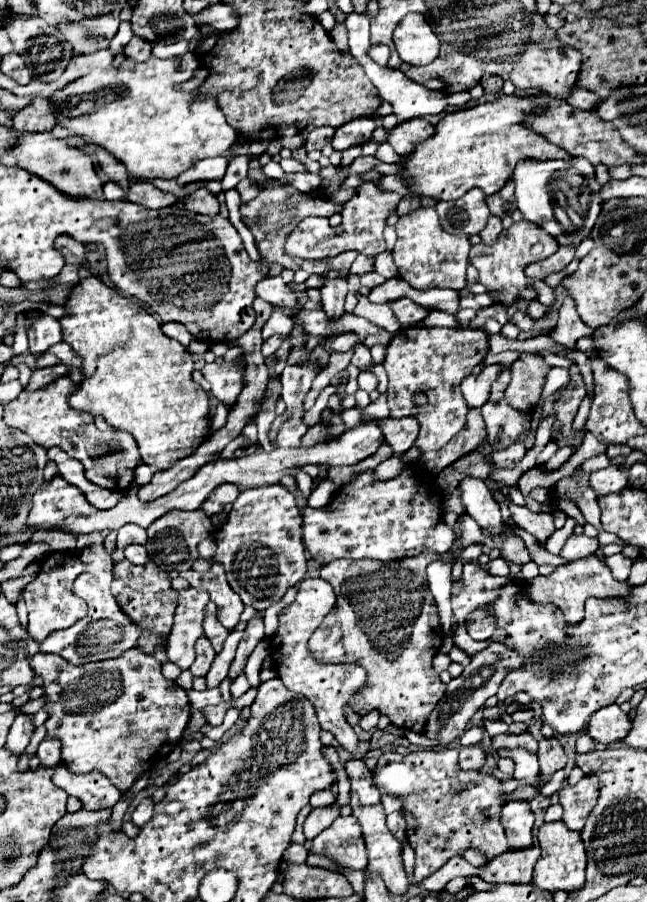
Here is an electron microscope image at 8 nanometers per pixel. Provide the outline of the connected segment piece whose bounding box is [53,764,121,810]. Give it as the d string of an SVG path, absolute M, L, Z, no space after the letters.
M63 764L55 766L53 782L63 788L69 796L79 798L85 810L113 808L121 798L121 792L111 784L111 780L101 772L73 774Z

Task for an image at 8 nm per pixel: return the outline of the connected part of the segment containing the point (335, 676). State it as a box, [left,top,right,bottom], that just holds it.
[271,578,367,754]

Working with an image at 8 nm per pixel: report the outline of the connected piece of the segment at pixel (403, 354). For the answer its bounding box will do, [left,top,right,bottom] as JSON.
[383,328,487,452]

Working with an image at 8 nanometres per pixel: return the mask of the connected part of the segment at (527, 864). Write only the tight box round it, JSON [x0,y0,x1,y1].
[475,846,541,884]

